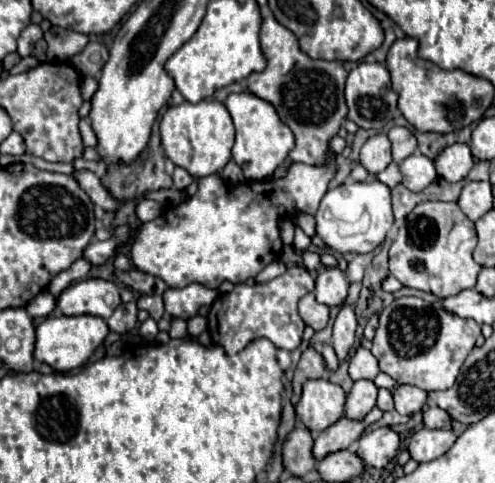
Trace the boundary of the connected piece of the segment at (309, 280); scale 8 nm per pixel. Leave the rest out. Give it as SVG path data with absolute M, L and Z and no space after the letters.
M289 267L283 275L275 277L269 283L255 283L245 285L239 283L231 293L219 295L215 303L211 305L211 311L207 315L209 319L209 335L213 343L219 343L227 355L239 353L249 341L267 337L273 345L279 349L293 351L299 347L305 323L297 313L297 303L303 295L315 289L315 279L305 267Z

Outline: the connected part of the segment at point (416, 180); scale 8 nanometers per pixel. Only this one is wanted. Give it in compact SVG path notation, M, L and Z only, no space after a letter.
M415 151L405 161L401 161L399 169L403 175L403 185L415 193L423 191L429 183L433 183L437 179L433 161L425 155L421 155L419 151Z

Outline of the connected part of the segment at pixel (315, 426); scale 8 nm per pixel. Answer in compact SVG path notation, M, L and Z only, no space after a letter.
M309 379L303 385L303 395L295 409L303 425L317 433L343 417L345 399L347 393L341 385L325 379Z

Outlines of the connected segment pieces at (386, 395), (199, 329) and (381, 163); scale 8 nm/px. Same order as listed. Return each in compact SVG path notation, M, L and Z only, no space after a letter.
M379 389L377 407L379 407L381 411L393 411L393 393L391 393L389 389Z
M197 315L197 317L191 317L191 319L187 321L187 325L189 325L189 335L197 337L199 333L203 333L203 331L207 329L207 319L201 317L201 315Z
M385 133L369 137L361 147L361 165L369 173L381 173L391 161L391 143Z

